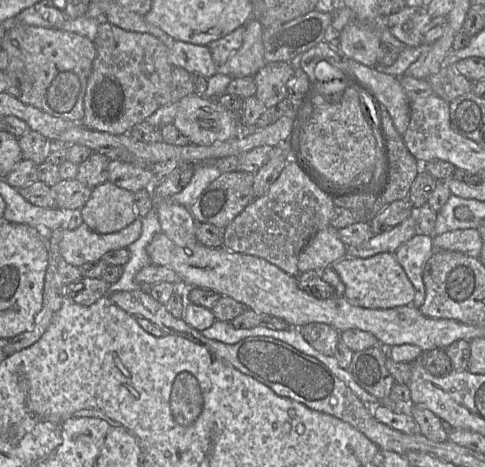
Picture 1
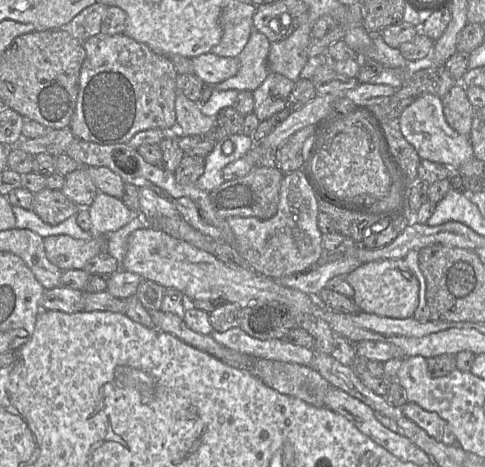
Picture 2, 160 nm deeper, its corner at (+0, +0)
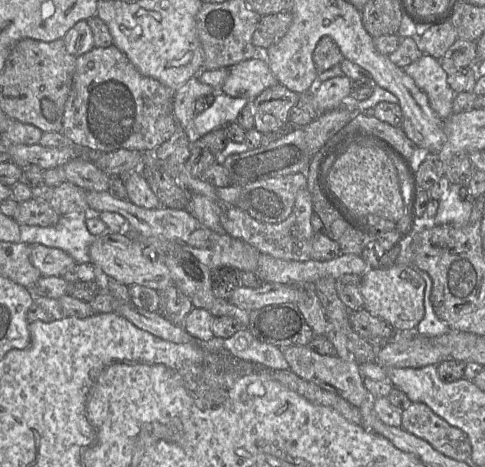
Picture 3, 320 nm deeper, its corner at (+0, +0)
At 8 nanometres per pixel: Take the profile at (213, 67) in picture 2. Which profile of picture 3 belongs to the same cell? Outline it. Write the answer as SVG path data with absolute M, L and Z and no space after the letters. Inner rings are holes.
M252 58L229 68L222 92L230 97L252 101L265 89L278 83L264 60Z

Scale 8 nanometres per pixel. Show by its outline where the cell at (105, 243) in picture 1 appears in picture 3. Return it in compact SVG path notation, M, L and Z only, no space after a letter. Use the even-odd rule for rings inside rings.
M41 244L31 245L30 260L42 277L60 277L62 273L74 266L74 259L58 248Z

